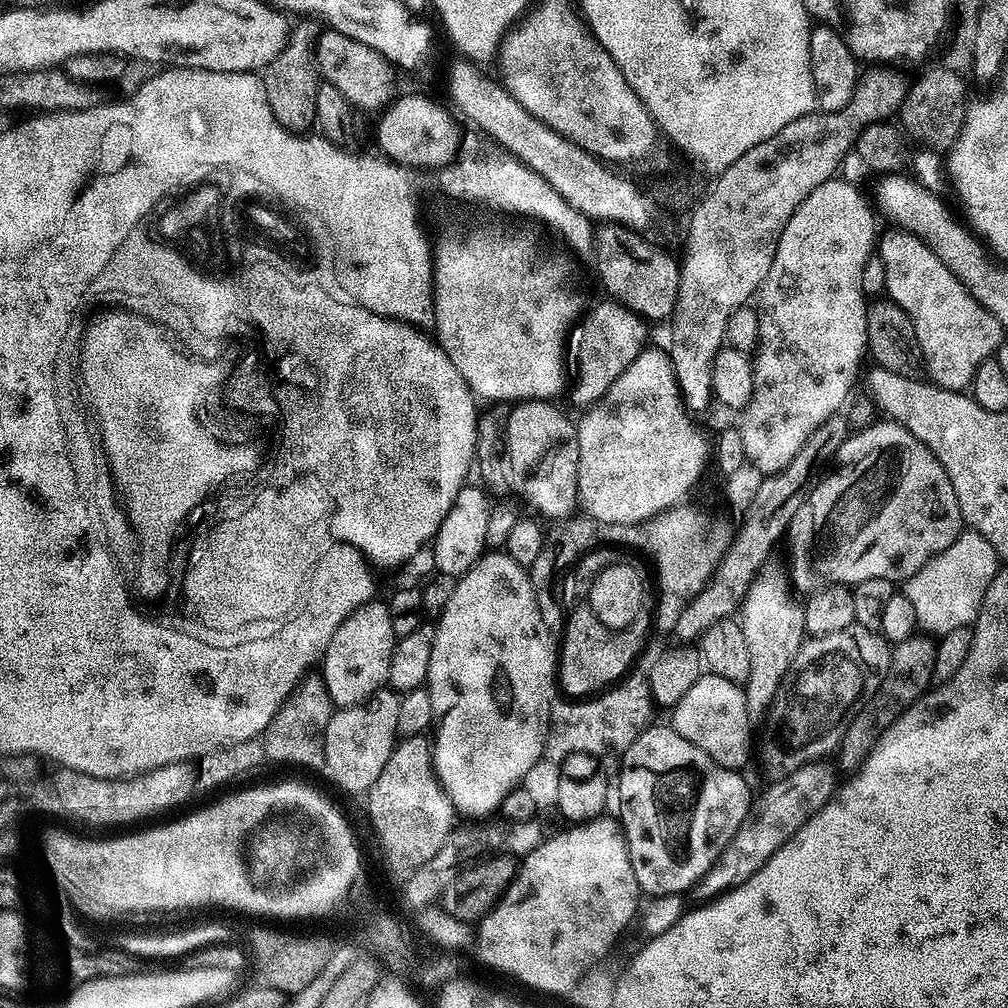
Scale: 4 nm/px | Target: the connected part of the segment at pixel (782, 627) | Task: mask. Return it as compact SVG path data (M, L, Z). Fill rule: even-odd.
M763 582L752 585L742 605L742 627L746 646L750 654L750 674L744 697L748 714L759 718L772 704L772 699L780 692L780 683L793 671L800 645L806 639L804 631L804 609L798 603L784 596L772 596L772 588Z

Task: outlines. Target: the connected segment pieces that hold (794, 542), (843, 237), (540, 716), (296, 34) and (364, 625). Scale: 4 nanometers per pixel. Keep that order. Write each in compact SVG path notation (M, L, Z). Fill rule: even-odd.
M895 422L883 423L872 424L869 428L862 429L861 432L853 431L849 435L838 453L838 460L841 460L840 469L833 476L826 477L809 494L808 501L797 507L791 522L788 523L786 544L788 540L789 546L792 547L792 584L798 591L804 592L803 594L815 594L824 588L835 588L837 586L857 586L856 584L864 584L867 580L907 582L911 576L918 574L918 570L922 570L922 566L926 566L926 562L931 556L937 556L942 550L946 550L946 546L950 546L950 542L954 542L960 536L962 521L958 498L954 494L954 486L950 482L942 462L938 462L935 454L921 440L914 438L914 434L910 434L910 430L906 430Z
M833 178L822 182L822 186L818 186L818 190L814 190L814 194L810 194L798 206L798 210L794 210L794 214L790 218L790 222L786 222L786 226L780 231L778 238L778 250L774 254L774 262L770 266L770 270L766 274L764 283L761 284L758 293L758 311L760 314L760 347L757 358L754 362L754 394L748 407L743 409L744 416L738 421L738 427L742 434L742 443L746 446L746 454L748 455L747 463L753 464L760 471L760 474L771 474L780 472L790 461L798 454L798 450L802 450L802 446L806 442L806 438L810 436L818 428L820 424L824 424L832 415L839 413L840 408L844 404L844 399L852 392L852 382L854 376L858 372L858 364L863 356L866 356L868 347L868 306L869 301L866 299L862 290L862 270L866 266L868 259L874 254L874 249L878 244L878 231L876 232L876 216L873 205L851 184L848 180L840 180L841 178Z
M488 550L476 561L476 565L466 575L459 577L454 586L454 594L450 602L446 602L443 612L439 613L434 627L434 651L430 654L430 670L426 686L434 702L434 710L440 715L435 725L434 736L434 763L436 777L440 785L452 800L452 807L457 813L465 812L468 818L484 818L495 813L500 807L502 798L521 783L520 780L544 755L544 743L548 737L548 719L552 713L552 701L558 692L558 648L554 643L553 633L542 622L542 614L538 614L536 591L532 588L531 575L512 556L507 556L504 550Z
M314 20L296 21L289 27L287 46L262 70L266 86L267 101L274 110L274 116L288 131L304 132L315 119L315 92L320 81L315 66L314 47L324 31L321 23Z
M383 599L365 600L334 630L334 638L330 638L330 646L323 652L322 679L337 709L352 708L369 700L388 684L390 658L397 639L394 626L390 626L390 610Z

